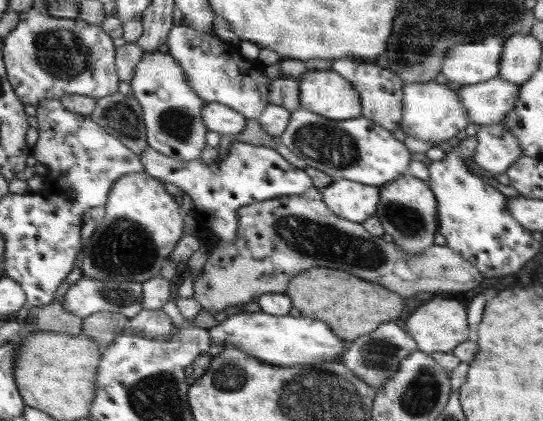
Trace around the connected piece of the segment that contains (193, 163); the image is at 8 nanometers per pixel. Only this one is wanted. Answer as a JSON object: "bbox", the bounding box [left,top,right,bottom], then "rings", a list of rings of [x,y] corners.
{"bbox":[139,140,314,254],"rings":[[[237,140],[232,142],[227,156],[217,158],[210,164],[203,162],[201,157],[195,160],[179,160],[177,156],[165,156],[149,146],[139,156],[142,157],[147,174],[165,183],[175,184],[191,197],[194,204],[191,216],[196,234],[202,246],[207,248],[207,254],[211,254],[215,246],[231,243],[238,238],[238,223],[241,221],[237,210],[241,210],[243,206],[269,198],[303,195],[314,186],[308,170],[293,168],[270,147],[253,146]]]}

